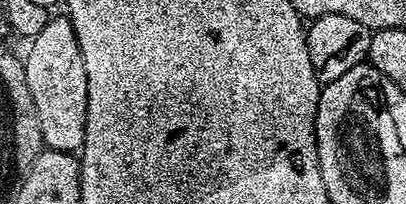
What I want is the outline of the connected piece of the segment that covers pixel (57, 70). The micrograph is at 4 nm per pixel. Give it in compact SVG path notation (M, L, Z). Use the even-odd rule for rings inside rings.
M50 17L43 30L28 40L29 52L24 52L23 58L46 148L77 153L85 140L87 125L87 69L71 21L60 18Z

